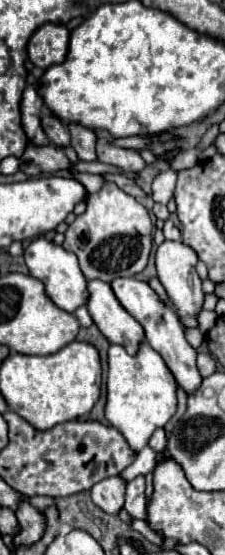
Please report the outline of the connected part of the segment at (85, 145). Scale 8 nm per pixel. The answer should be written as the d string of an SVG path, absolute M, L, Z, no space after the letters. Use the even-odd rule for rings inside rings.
M67 125L69 127L69 133L71 133L71 145L73 149L77 151L79 159L81 161L95 161L97 155L95 155L95 139L97 135L87 129L87 127L81 127L81 125Z

